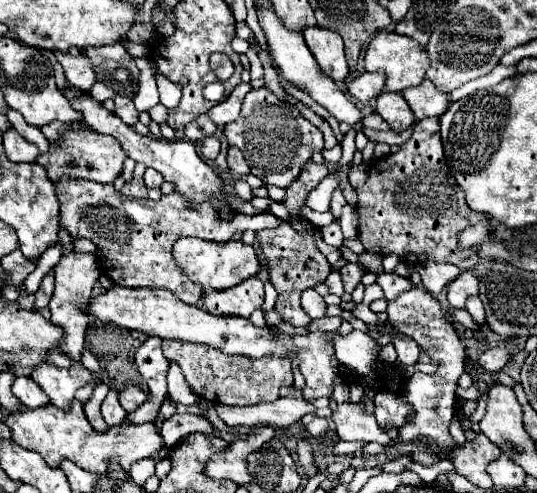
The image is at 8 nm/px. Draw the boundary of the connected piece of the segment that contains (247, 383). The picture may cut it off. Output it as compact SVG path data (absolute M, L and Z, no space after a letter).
M163 340L163 354L181 366L187 384L199 398L215 404L247 406L275 402L279 398L279 388L293 386L291 360L283 360L281 356L251 360L247 356L227 356L217 348L203 348L201 344L187 344L179 340Z

